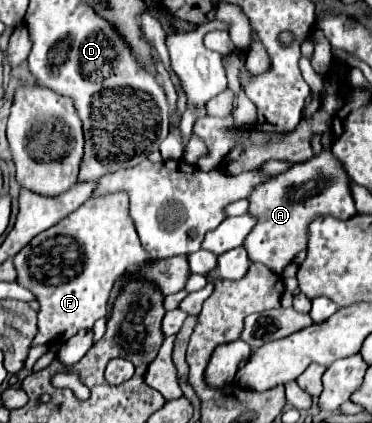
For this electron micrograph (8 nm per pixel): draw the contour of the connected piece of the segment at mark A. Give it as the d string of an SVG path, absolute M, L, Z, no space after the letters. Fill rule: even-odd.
M324 146L324 150L318 156L310 158L308 162L294 164L288 172L270 178L266 184L260 184L254 190L254 194L248 196L248 200L250 200L250 212L258 216L258 224L254 226L250 236L246 238L244 248L248 250L248 256L252 262L260 262L264 266L270 266L276 274L282 274L284 266L290 264L292 258L300 250L306 250L306 228L316 216L334 216L334 218L346 220L356 214L354 198L350 192L350 176L346 174L346 170L338 162L338 158L332 156L330 146Z

